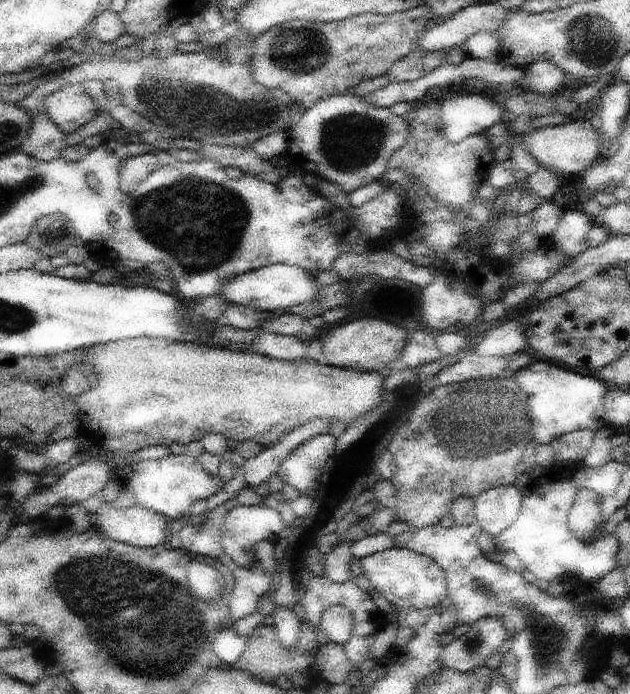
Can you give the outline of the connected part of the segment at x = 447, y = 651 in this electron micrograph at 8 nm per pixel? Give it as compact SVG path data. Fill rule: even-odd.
M484 617L470 625L463 636L447 640L443 652L446 667L461 673L475 671L487 664L487 660L508 639L503 622L496 617Z

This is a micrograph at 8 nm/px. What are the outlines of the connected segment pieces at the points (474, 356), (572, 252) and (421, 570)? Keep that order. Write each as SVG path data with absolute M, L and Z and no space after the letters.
M471 348L467 355L439 370L433 383L435 387L439 387L470 379L509 375L510 373L506 370L509 360L509 357L501 357L500 355L495 357L480 356L476 352L476 348Z
M582 209L566 210L550 242L566 255L566 258L578 258L589 248L587 240L593 225L593 218L585 214Z
M394 547L365 556L361 567L372 588L397 608L412 607L426 614L428 610L445 603L448 596L447 577L438 561L417 553L413 548Z

